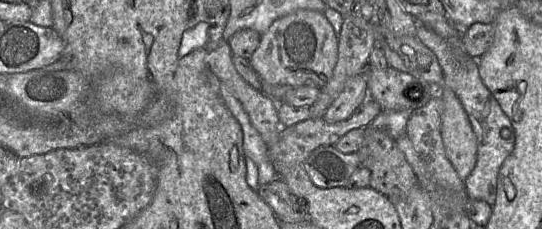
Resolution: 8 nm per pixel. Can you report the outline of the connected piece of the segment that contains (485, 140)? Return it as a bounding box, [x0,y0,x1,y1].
[416,23,515,206]

